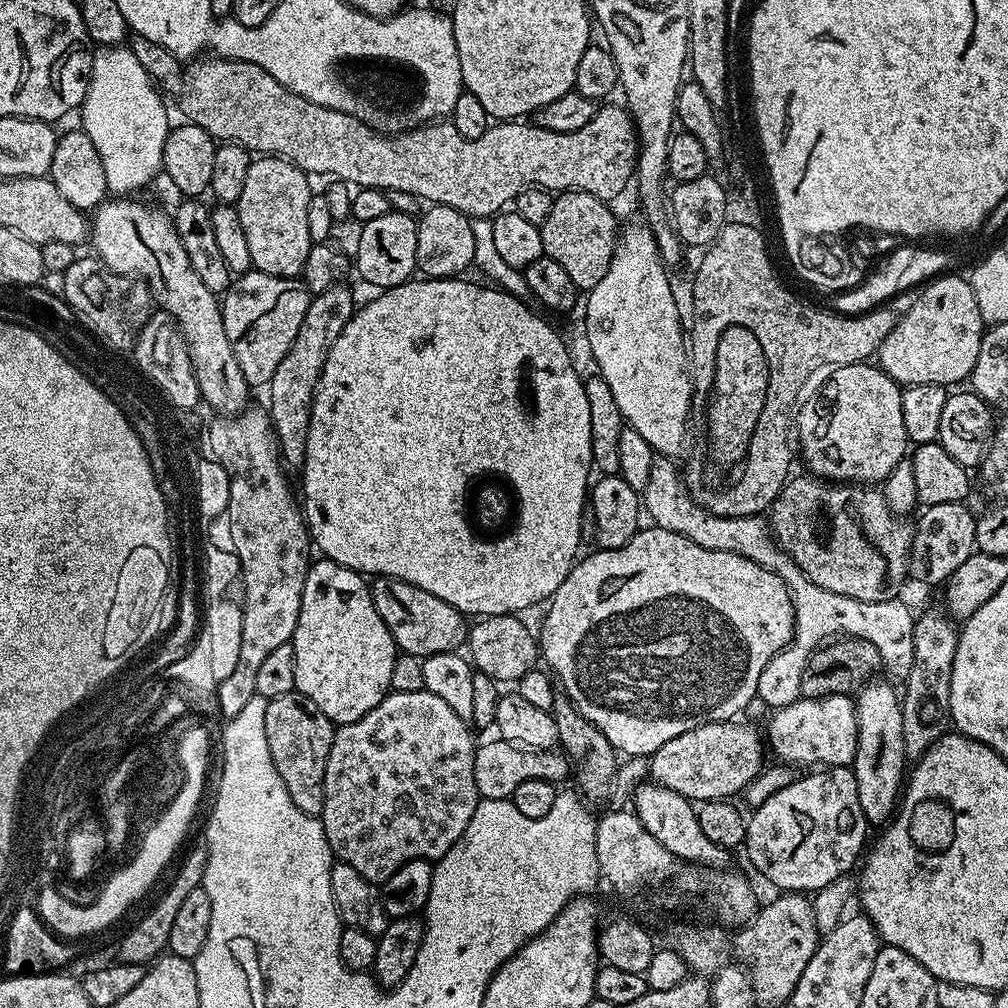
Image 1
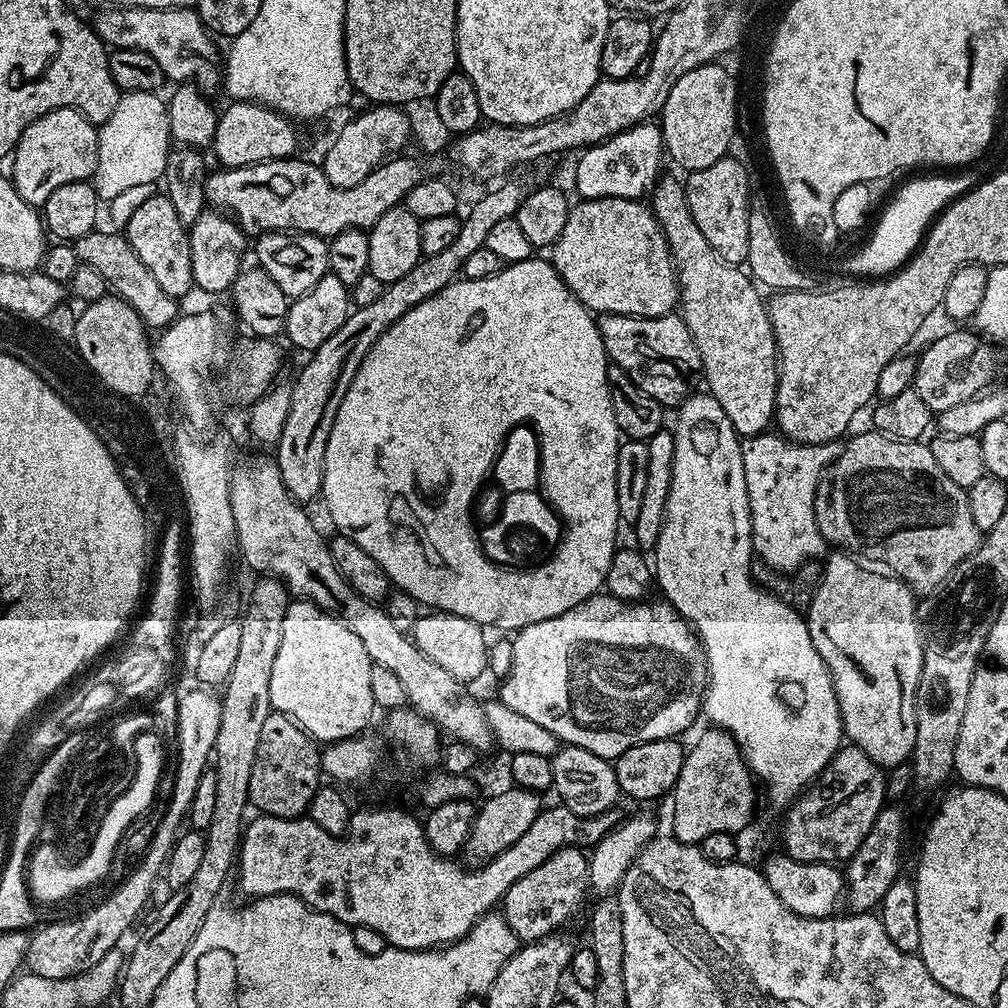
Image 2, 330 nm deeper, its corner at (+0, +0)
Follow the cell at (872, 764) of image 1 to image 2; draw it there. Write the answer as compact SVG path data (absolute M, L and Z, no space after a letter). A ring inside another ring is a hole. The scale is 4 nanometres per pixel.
M829 555L823 561L820 585L806 610L810 642L814 642L814 650L818 650L828 667L845 737L858 745L875 764L891 770L911 757L916 741L916 691L924 672L918 600L912 589L895 576L883 571L871 572L851 555L832 555L836 556Z

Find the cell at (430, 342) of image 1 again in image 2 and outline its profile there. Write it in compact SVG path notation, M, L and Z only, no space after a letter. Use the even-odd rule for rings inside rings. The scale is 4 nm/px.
M529 258L507 265L490 278L457 278L438 294L414 306L414 310L402 314L402 318L398 318L394 326L390 326L380 335L378 342L370 346L358 374L354 374L354 382L350 382L350 390L346 390L346 398L342 398L338 414L334 414L334 430L330 430L330 442L326 442L324 481L320 487L322 501L328 507L328 516L336 523L335 531L358 542L358 546L362 546L362 550L366 550L366 554L370 554L370 558L374 558L374 562L382 566L389 581L399 591L410 594L417 605L424 607L425 604L428 607L425 609L458 614L489 629L519 630L531 624L546 622L546 618L558 618L566 614L566 610L597 595L604 588L606 570L610 570L610 562L618 547L616 535L622 529L616 485L622 433L614 418L614 402L608 385L610 361L604 349L600 326L597 317L568 289L566 282L562 282L553 264L547 259L536 259ZM524 416L529 416L531 420L536 420L536 424L540 424L540 433L544 435L544 484L548 484L552 500L560 504L560 512L568 516L568 541L564 548L560 548L560 556L556 556L556 560L552 560L548 568L540 568L540 572L515 572L494 566L494 562L490 562L485 556L481 541L476 541L476 532L472 529L474 501L485 483L484 475L487 477L491 473L492 465L496 463L496 448L502 446L506 438L504 428L508 428L508 424L516 424L516 420L524 420Z

